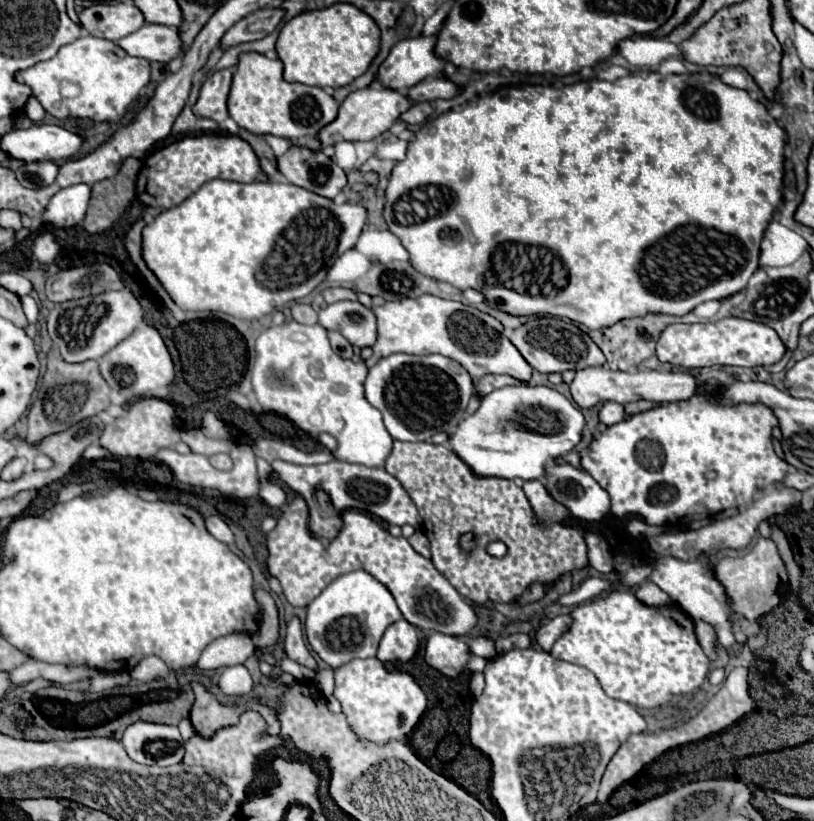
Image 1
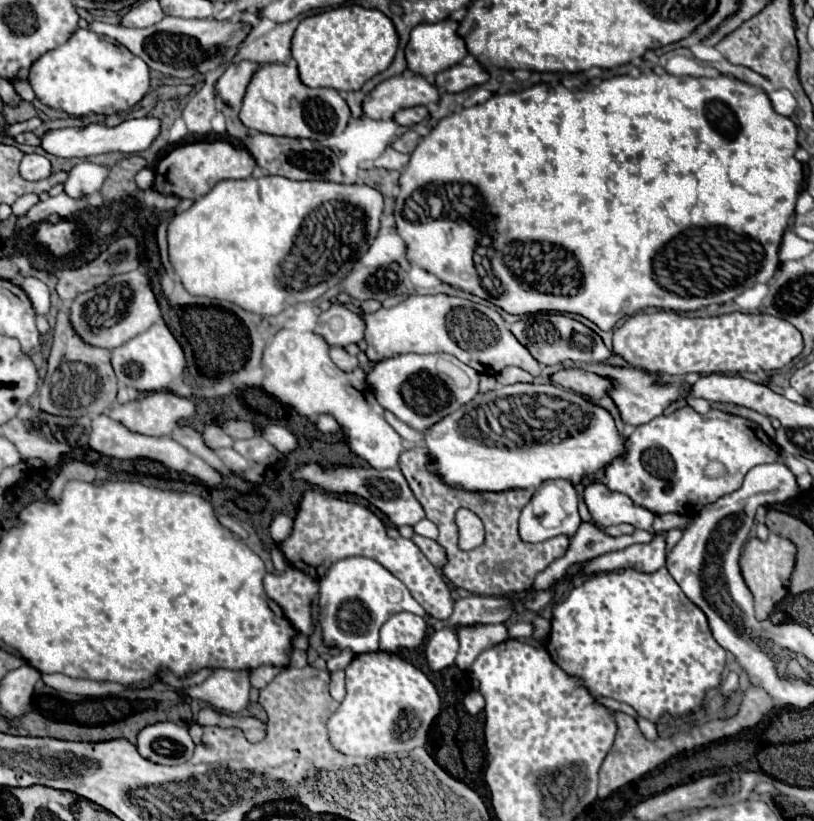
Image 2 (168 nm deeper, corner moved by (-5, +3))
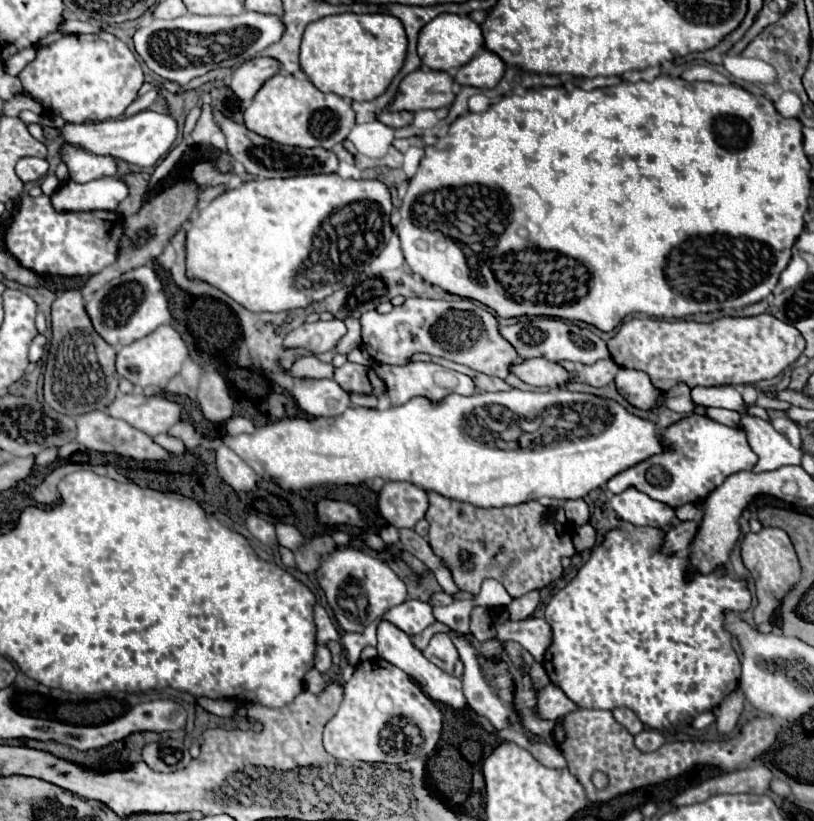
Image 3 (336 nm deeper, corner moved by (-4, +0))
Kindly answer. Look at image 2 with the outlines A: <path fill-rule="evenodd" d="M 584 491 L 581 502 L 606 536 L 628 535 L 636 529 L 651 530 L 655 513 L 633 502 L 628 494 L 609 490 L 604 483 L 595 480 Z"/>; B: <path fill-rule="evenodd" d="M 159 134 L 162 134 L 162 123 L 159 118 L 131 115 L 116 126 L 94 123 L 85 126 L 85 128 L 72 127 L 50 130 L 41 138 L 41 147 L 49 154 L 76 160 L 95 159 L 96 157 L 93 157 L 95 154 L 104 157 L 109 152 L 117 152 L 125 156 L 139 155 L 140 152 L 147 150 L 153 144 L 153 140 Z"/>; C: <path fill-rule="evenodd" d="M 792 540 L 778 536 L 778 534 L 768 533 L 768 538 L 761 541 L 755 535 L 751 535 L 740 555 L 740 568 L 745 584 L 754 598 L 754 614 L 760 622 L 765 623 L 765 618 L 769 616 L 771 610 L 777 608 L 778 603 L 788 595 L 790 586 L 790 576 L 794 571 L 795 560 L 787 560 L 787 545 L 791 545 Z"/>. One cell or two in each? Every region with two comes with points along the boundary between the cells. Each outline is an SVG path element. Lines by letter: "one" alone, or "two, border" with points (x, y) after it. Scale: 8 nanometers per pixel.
A: two, border (600, 527), (629, 523), (635, 529)
B: one
C: one

